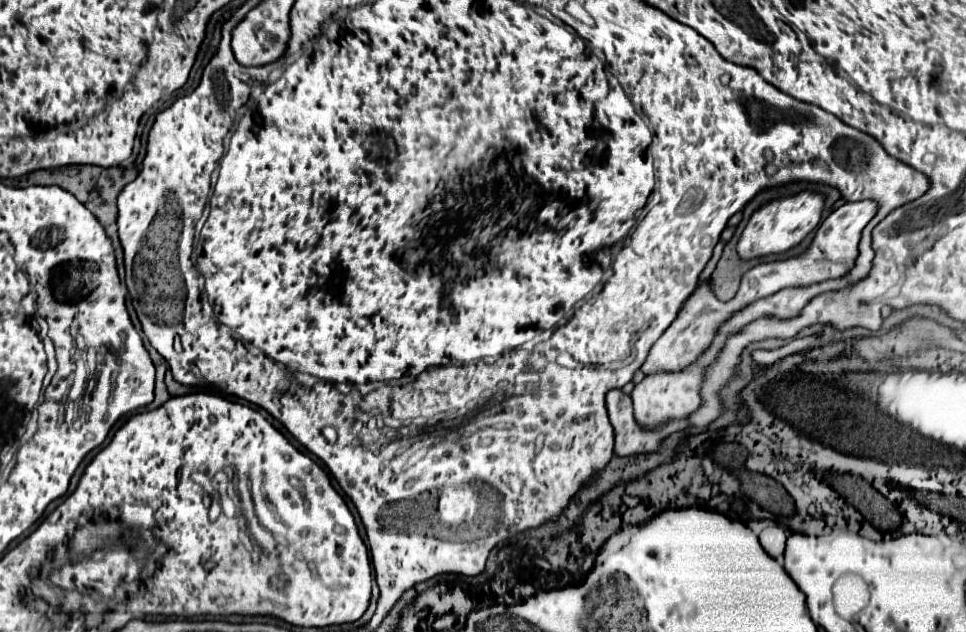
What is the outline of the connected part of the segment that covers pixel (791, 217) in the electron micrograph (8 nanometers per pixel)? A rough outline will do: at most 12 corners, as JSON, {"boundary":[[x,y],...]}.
{"boundary":[[780,198],[750,218],[740,258],[782,254],[819,225],[824,198]]}

